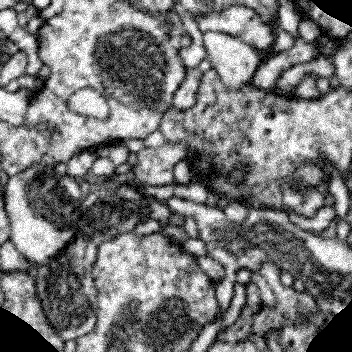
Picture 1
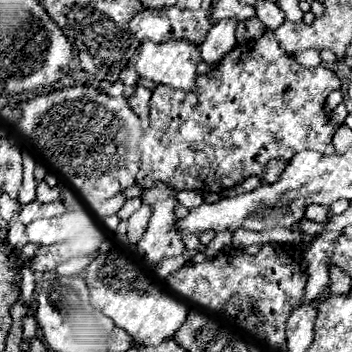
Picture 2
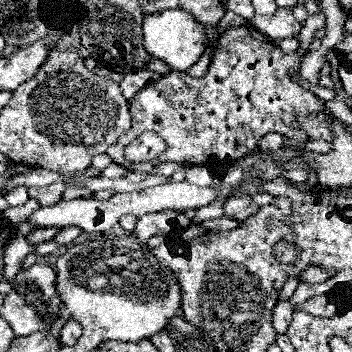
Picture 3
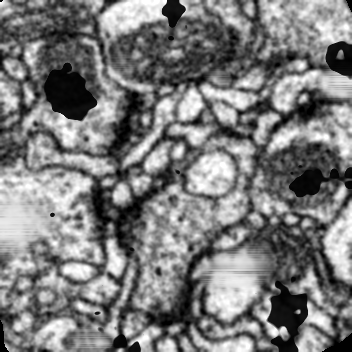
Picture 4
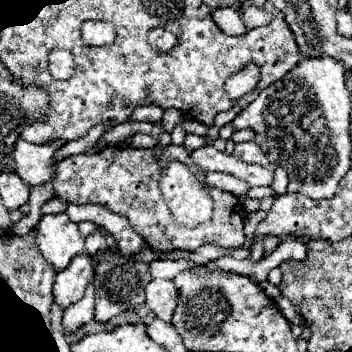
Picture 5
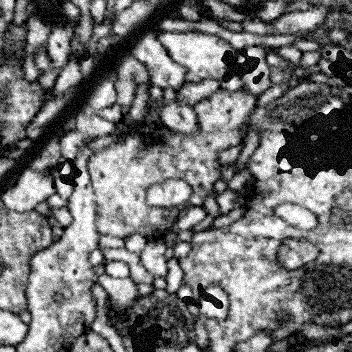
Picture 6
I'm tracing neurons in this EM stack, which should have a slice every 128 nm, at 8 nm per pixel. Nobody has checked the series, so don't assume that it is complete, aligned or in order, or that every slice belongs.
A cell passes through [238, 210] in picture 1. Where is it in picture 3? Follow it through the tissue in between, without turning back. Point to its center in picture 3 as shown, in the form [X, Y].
[271, 143]

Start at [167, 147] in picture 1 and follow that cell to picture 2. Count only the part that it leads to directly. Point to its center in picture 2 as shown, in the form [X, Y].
[159, 243]

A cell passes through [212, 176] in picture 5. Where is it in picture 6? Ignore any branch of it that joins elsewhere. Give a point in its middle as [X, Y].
[135, 244]

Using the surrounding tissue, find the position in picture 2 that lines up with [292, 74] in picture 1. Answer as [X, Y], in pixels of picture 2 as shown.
[219, 34]

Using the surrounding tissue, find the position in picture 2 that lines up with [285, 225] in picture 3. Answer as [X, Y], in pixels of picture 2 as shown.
[295, 251]

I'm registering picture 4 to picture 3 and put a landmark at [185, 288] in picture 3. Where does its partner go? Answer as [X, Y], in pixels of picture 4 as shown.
[116, 68]

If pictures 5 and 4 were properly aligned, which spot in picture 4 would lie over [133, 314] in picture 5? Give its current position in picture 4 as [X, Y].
[305, 243]

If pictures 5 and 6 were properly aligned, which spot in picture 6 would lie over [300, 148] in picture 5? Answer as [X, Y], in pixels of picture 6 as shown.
[126, 304]

